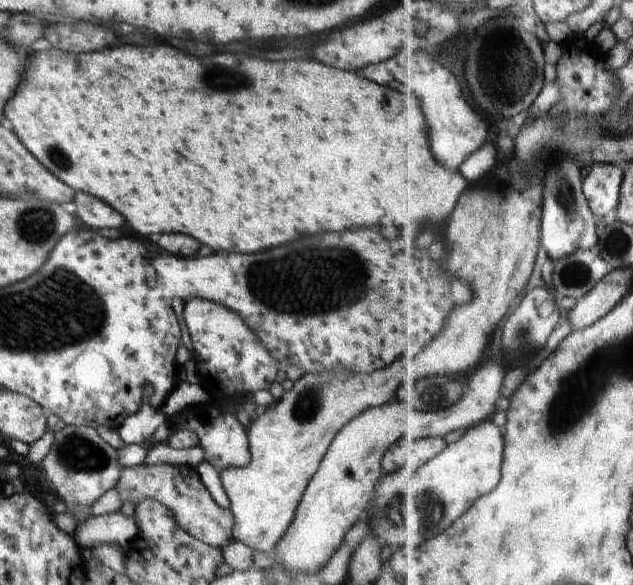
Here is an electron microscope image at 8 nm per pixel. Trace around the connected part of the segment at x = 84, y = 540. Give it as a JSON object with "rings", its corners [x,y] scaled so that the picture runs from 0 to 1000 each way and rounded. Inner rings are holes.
{"rings":[[[191,874],[163,882],[147,880],[136,889],[134,904],[118,906],[126,935],[182,930],[196,940],[205,933],[216,911],[213,889]]]}

